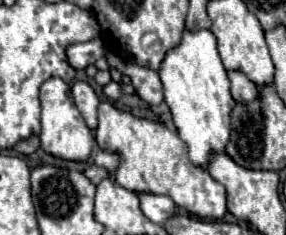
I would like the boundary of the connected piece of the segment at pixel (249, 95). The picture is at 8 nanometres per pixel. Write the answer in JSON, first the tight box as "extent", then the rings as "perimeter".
{"extent":[228,72,258,104],"perimeter":[[[228,72],[228,78],[232,82],[232,96],[240,104],[248,104],[258,98],[258,88],[254,82],[250,82],[242,72]]]}

